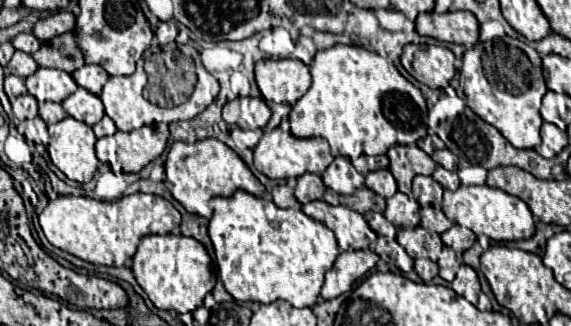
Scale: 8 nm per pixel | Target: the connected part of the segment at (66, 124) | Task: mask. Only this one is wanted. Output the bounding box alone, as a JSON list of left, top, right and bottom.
[48,117,98,183]

